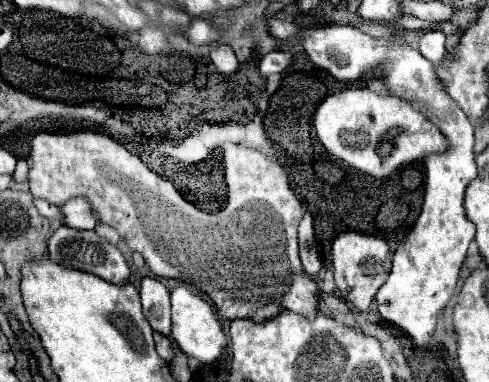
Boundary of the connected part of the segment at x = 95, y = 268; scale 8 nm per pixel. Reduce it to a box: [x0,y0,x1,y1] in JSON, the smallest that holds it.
[49,226,131,284]

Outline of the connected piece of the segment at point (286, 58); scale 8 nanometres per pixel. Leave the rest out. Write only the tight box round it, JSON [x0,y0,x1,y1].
[259,50,291,76]

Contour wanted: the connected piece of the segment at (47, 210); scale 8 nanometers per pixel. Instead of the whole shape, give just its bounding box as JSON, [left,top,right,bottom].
[35,198,61,220]

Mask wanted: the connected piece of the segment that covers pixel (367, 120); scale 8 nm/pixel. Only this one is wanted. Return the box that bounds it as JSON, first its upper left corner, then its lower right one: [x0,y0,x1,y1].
[313,88,449,178]

